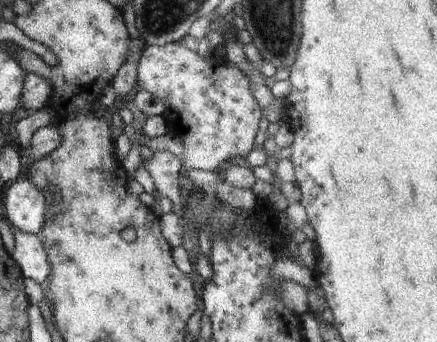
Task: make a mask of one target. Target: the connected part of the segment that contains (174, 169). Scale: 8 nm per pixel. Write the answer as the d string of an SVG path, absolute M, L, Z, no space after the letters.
M166 151L155 152L153 158L144 160L144 166L154 181L155 188L163 197L168 197L174 205L172 212L183 215L183 197L180 195L180 170L183 161Z

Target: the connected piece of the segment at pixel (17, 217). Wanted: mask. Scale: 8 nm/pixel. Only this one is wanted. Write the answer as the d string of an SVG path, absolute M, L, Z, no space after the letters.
M24 176L3 189L5 218L19 231L39 235L44 224L44 195Z

